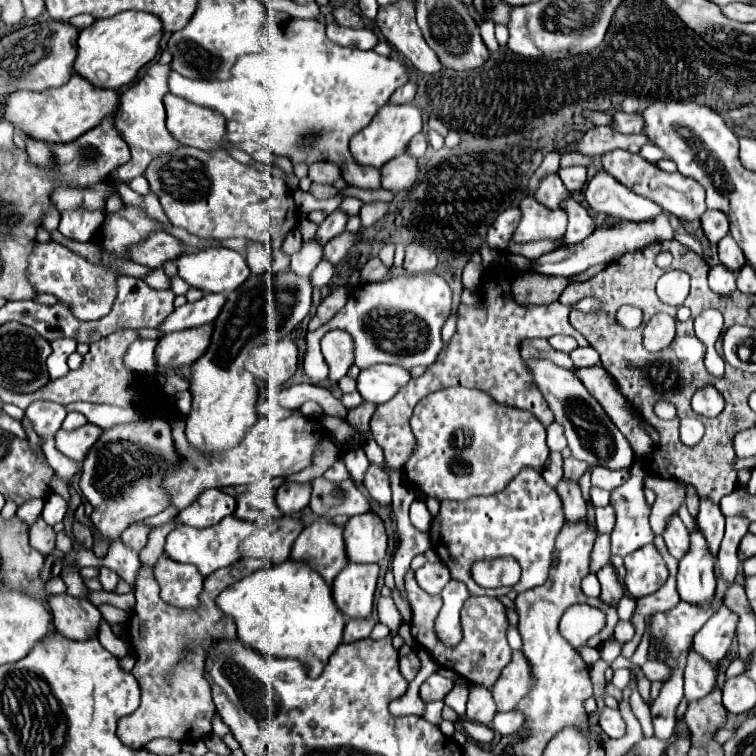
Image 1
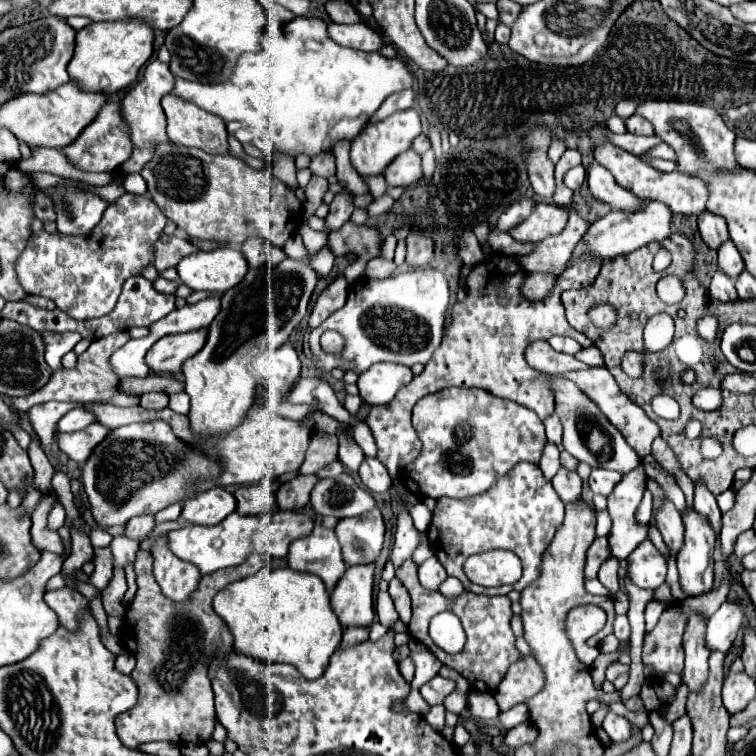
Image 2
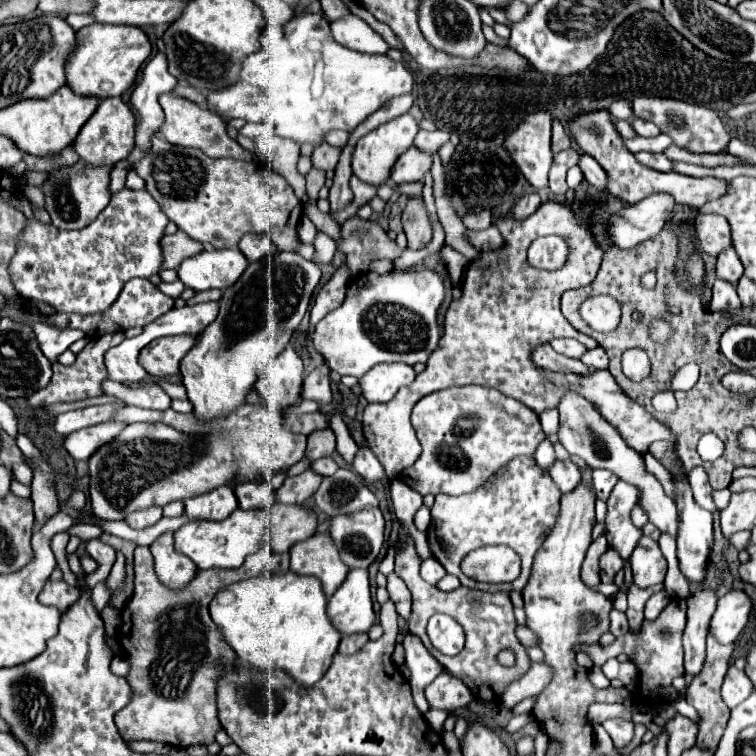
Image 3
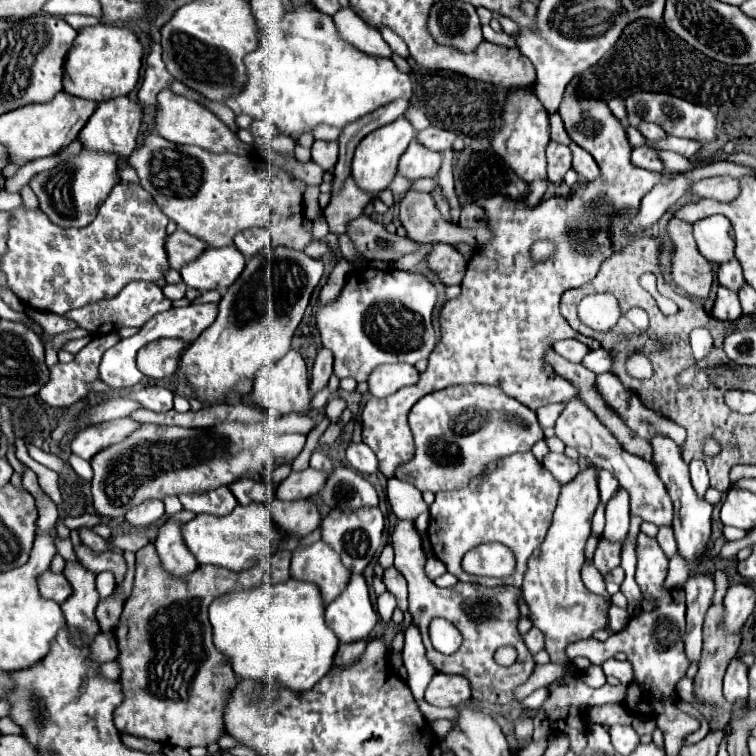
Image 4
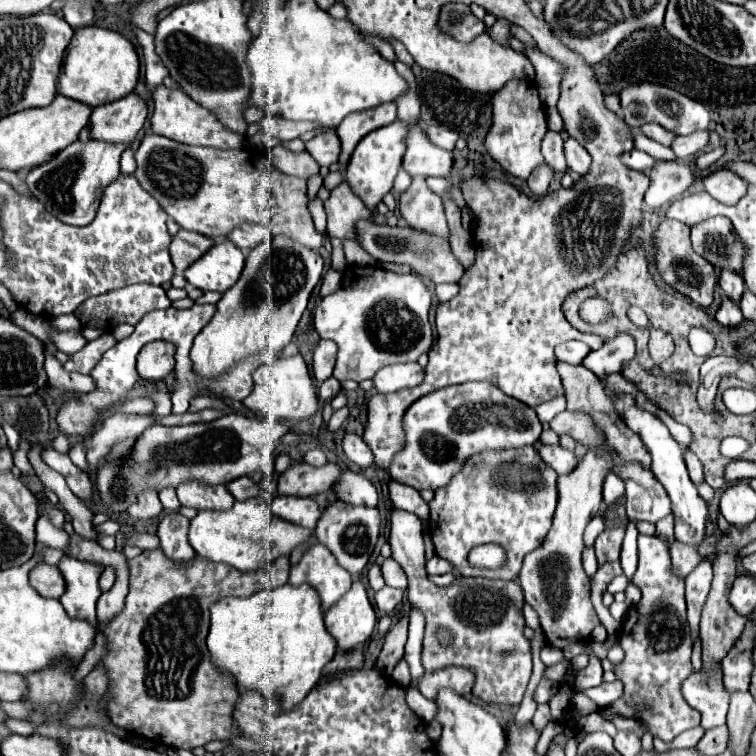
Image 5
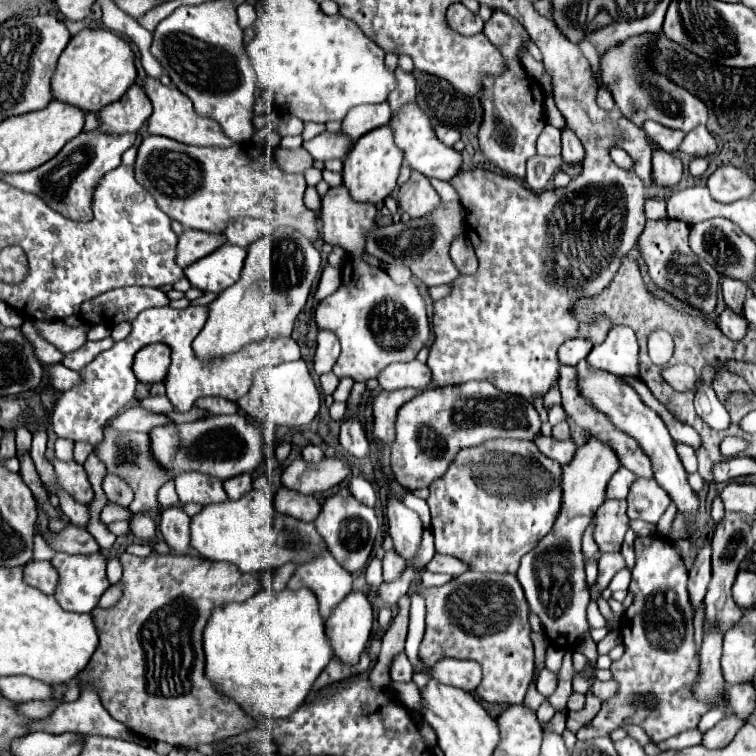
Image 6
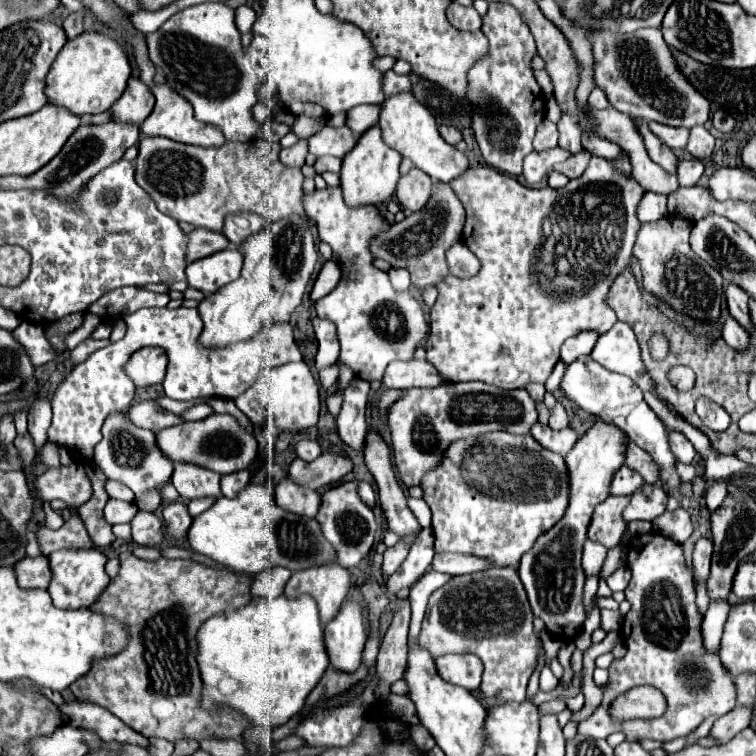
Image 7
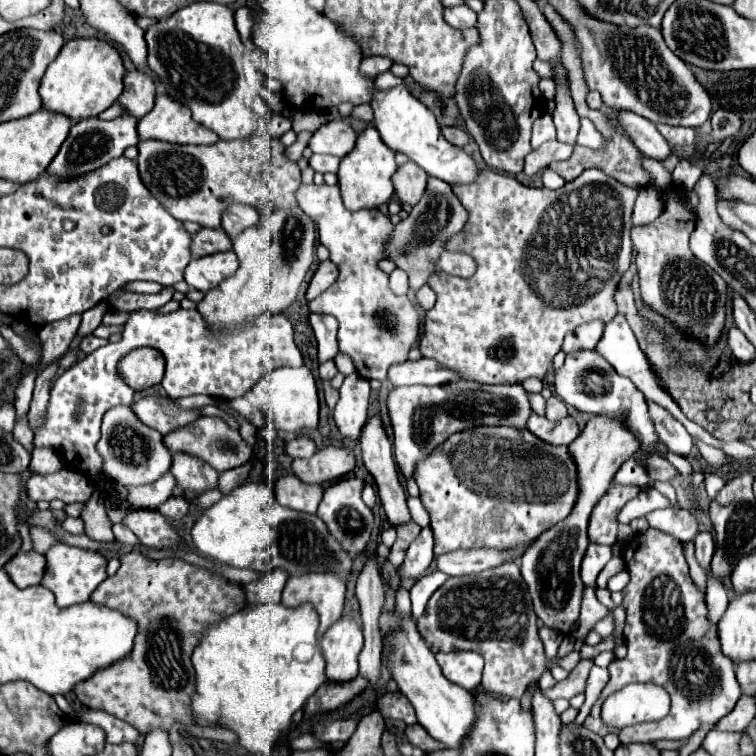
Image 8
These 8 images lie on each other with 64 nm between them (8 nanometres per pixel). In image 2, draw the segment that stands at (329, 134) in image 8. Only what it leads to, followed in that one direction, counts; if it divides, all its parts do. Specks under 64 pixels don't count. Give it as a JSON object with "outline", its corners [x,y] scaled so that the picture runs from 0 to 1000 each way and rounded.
{"outline":[[[426,201],[423,206],[415,206],[413,214],[410,214],[410,225],[413,230],[421,230],[421,233],[442,233],[444,230],[444,212],[442,212],[442,204],[439,201]]]}

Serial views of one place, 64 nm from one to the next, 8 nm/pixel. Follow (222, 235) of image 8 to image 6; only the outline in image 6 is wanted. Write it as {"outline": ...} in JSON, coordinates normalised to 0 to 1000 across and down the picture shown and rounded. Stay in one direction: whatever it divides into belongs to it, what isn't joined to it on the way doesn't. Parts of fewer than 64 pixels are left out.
{"outline":[[[246,304],[238,312],[238,320],[235,320],[235,341],[233,341],[233,347],[241,354],[246,354],[254,347],[280,336],[294,323],[296,323],[296,312],[294,310],[275,310],[275,307],[265,307],[265,304]]]}

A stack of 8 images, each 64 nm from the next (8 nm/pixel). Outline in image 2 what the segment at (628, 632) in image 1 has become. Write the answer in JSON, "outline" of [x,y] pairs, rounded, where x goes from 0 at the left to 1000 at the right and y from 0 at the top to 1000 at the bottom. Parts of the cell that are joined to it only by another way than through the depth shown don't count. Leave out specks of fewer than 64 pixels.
{"outline":[[[815,812],[815,817],[812,817],[812,839],[815,839],[815,844],[820,849],[825,849],[825,847],[833,844],[833,825],[831,825],[828,815]]]}

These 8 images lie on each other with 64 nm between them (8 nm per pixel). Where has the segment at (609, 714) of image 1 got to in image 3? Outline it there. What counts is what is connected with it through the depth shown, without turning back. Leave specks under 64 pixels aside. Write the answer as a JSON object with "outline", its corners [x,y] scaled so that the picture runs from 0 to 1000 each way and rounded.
{"outline":[[[812,950],[812,952],[802,952],[796,960],[810,974],[815,989],[828,989],[839,976],[839,958],[836,955]]]}

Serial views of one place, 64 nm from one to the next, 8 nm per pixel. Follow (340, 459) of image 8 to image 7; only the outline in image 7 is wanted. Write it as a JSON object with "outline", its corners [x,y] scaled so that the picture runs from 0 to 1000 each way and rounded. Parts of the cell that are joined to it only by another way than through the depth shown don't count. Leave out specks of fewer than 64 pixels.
{"outline":[[[429,598],[413,611],[402,611],[402,608],[392,606],[384,614],[381,627],[392,640],[413,646],[413,648],[423,648],[429,643],[450,638],[463,622],[466,622],[463,606],[439,601],[439,598]]]}

